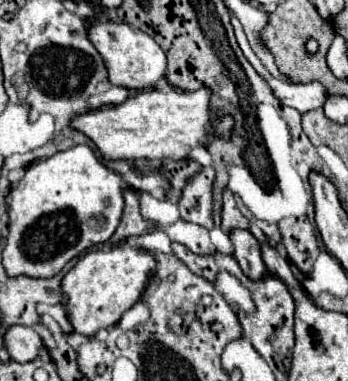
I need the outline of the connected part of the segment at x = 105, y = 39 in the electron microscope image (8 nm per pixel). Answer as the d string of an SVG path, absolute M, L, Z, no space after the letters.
M97 16L97 18L89 20L87 36L93 42L93 46L97 48L97 52L101 54L111 84L123 86L123 88L145 90L145 88L151 88L157 80L161 80L165 76L167 60L165 60L165 54L159 48L159 44L145 32L135 32L127 22L115 22L115 20L103 22Z

